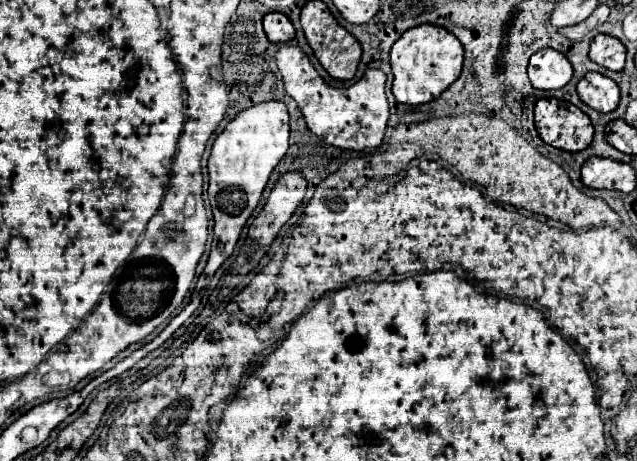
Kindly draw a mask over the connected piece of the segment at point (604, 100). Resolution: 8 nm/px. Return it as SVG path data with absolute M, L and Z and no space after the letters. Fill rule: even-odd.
M588 72L578 82L576 90L582 102L586 102L590 108L598 112L612 112L614 108L618 108L618 100L620 100L618 84L598 72Z

